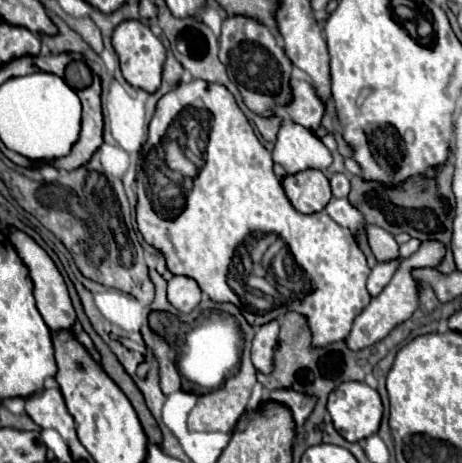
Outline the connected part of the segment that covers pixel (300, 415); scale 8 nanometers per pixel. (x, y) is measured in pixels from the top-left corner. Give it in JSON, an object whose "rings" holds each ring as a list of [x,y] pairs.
{"rings":[[[278,388],[278,390],[272,390],[268,394],[270,400],[276,400],[276,402],[286,402],[292,412],[294,412],[294,420],[296,420],[296,428],[302,428],[306,418],[312,414],[314,406],[316,406],[316,396],[310,396],[310,394],[304,394],[304,392],[298,392],[298,390],[292,390],[292,388]]]}

